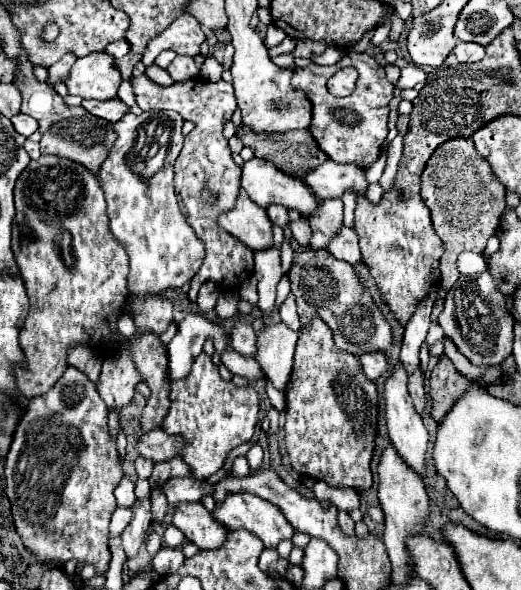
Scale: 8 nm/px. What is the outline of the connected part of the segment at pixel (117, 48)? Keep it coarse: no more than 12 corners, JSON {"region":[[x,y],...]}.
{"region":[[114,40],[104,48],[112,58],[122,58],[128,52],[128,42]]}

